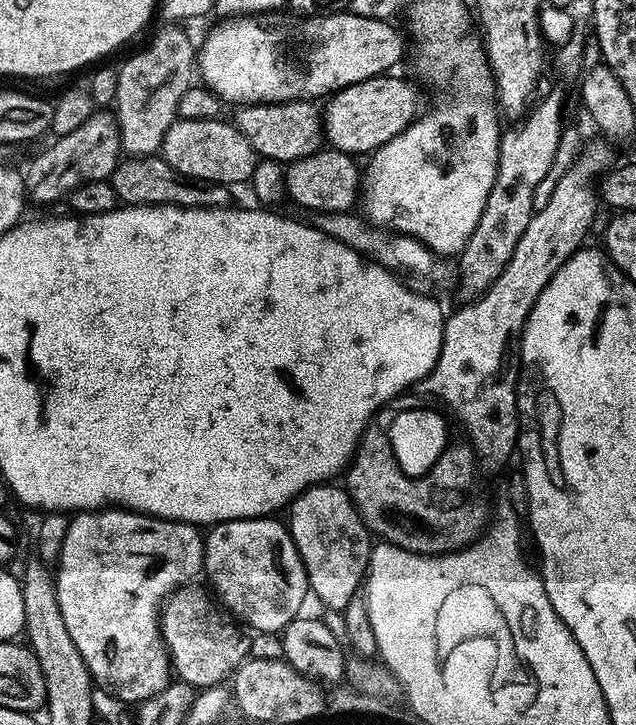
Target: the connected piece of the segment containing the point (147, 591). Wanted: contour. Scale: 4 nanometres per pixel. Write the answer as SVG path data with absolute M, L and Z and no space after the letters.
M127 510L81 512L69 520L72 521L66 524L62 559L58 564L60 573L54 576L62 622L66 622L66 630L70 630L70 638L74 638L74 646L78 646L78 654L82 654L88 673L101 689L128 706L154 699L167 691L174 680L174 665L164 641L162 622L156 619L156 608L163 606L165 600L184 585L180 580L156 580L156 572L128 572L128 568L124 568L124 556L128 556L124 548L136 548L136 544L128 540L128 532L136 532L139 528L140 552L144 552L144 548L156 552L156 556L140 556L140 560L156 560L156 564L164 568L164 576L188 576L192 581L201 575L204 567L205 537L195 524L160 520L157 516Z

